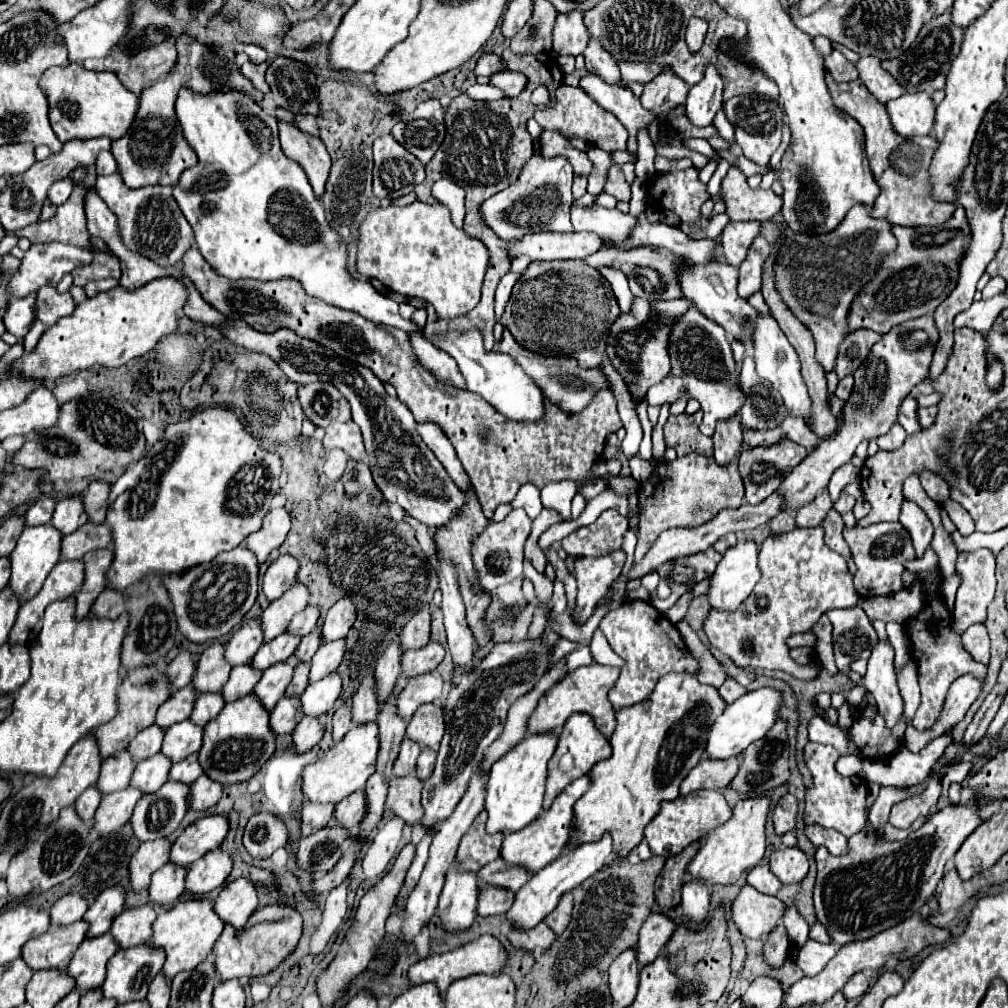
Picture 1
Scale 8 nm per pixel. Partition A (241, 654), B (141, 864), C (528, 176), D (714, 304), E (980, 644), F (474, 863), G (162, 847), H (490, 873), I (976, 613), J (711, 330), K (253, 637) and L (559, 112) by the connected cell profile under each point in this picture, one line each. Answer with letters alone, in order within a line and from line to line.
A K
B G
C
D
E
F
H
I
J
L

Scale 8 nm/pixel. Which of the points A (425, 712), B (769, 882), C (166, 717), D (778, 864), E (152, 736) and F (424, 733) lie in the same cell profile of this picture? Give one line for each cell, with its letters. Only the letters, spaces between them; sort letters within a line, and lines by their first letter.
A F
B
C
D
E

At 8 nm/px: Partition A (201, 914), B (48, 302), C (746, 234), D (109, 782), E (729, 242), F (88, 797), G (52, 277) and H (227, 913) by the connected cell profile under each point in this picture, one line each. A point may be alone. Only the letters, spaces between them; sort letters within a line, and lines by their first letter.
A
B
C E
D
F
G
H

